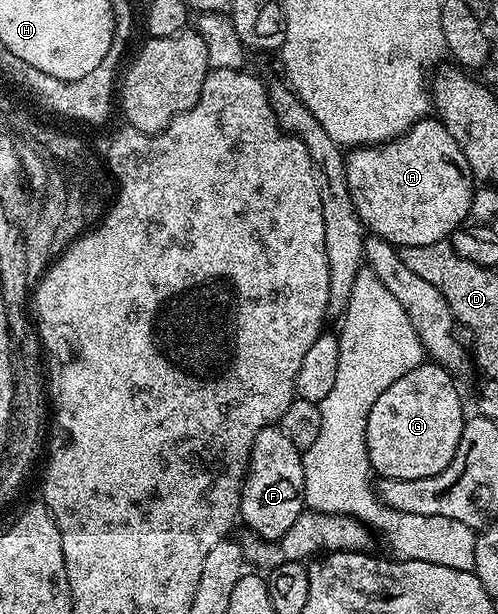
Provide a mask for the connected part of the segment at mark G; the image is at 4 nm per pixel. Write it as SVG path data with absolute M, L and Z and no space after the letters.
M434 363L418 365L385 387L367 420L367 454L372 470L389 480L423 479L449 467L465 420L456 378Z

